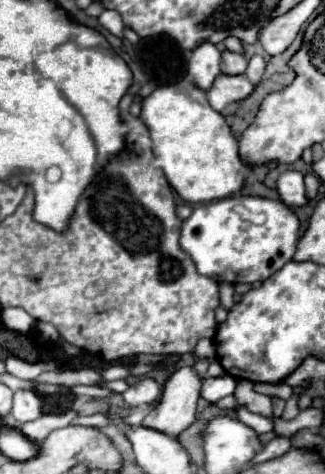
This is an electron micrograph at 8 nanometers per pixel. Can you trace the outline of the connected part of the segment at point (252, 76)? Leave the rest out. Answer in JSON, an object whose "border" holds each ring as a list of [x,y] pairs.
{"border":[[[250,57],[250,61],[248,61],[248,69],[246,69],[246,77],[254,83],[254,85],[258,85],[260,83],[260,79],[262,79],[262,75],[264,75],[264,59],[262,57]]]}

